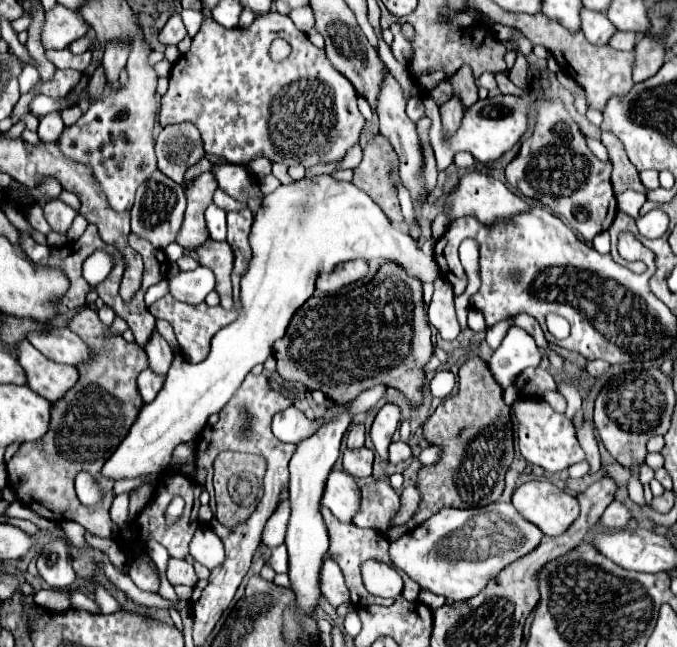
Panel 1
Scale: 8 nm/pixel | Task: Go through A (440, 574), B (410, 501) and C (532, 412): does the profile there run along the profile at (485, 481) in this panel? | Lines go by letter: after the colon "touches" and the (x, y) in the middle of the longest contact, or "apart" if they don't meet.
A: touches (440, 510)
B: touches (416, 509)
C: touches (511, 414)

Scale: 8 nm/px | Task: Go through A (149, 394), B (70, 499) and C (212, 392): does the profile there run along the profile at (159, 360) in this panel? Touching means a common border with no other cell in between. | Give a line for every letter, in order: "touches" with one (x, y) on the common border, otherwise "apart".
A: touches (156, 373)
B: touches (147, 357)
C: touches (170, 365)

